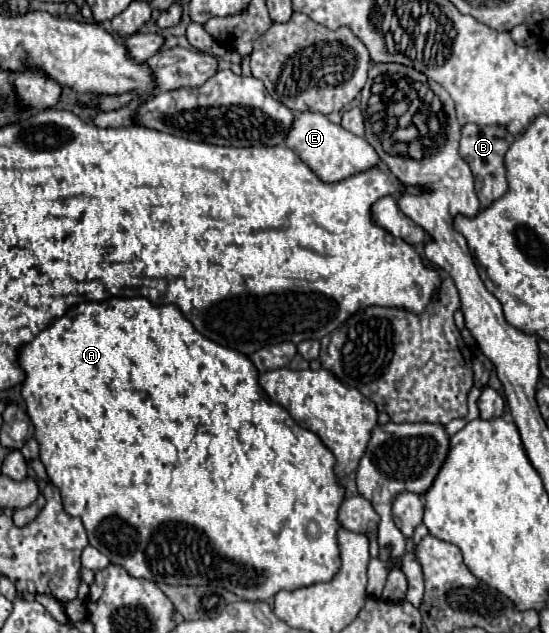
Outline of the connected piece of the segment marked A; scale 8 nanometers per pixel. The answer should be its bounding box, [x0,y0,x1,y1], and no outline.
[20,297,344,601]

